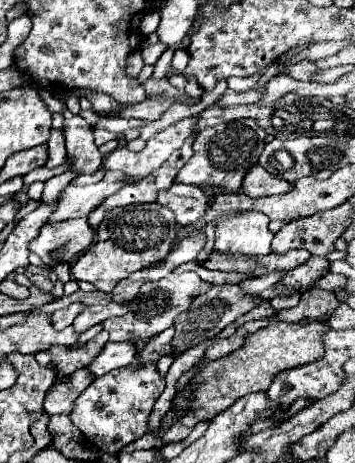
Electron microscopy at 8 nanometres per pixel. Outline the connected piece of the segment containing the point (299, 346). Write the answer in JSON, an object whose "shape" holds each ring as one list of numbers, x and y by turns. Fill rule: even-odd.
{"shape":[[272,323,266,329,260,329,252,335,246,337,246,345,236,349,234,353,220,357,216,361,206,361,200,367,200,373,186,385,184,391,180,391,174,397,176,405,182,405,182,397,188,393,194,395,194,409,188,411,184,417,178,419,178,423,172,425,172,429,168,431,172,439,170,441,182,441,190,435,190,431,202,423,202,421,212,421,218,413,222,413,224,409,228,409,234,401,238,401,240,397,248,395,248,393,258,393,258,391,266,391,274,379,274,375,278,375,284,369,292,369,304,363,312,363,316,359,320,359,324,355,324,345,322,345,322,333,326,331,326,323,308,323,308,325,300,325,300,323]]}

